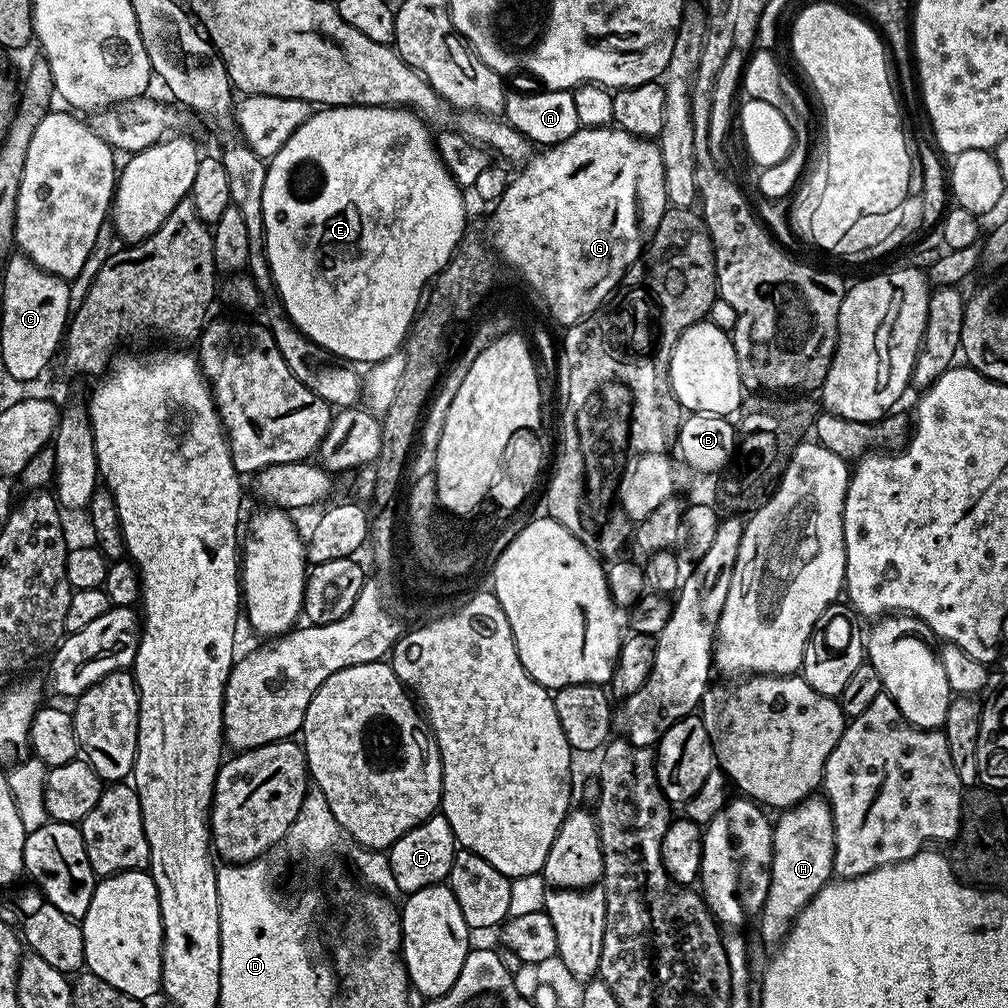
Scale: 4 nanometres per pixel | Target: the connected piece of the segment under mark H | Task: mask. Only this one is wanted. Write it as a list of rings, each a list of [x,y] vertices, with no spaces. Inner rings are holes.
[[[810,795],[801,804],[783,809],[777,816],[780,817],[775,817],[772,826],[772,881],[766,902],[758,913],[759,939],[771,946],[779,946],[788,937],[793,920],[798,918],[800,911],[816,897],[818,890],[822,890],[822,886],[826,886],[834,876],[834,818],[823,795]]]

